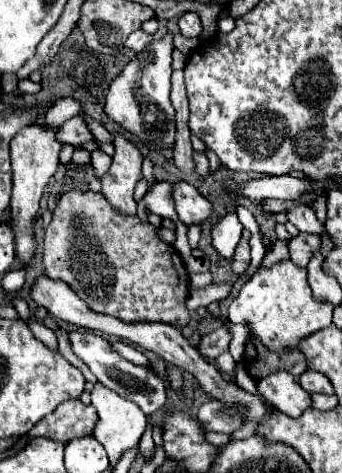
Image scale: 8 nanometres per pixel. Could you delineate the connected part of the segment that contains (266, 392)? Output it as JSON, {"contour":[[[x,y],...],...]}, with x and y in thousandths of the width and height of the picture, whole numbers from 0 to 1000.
{"contour":[[[807,786],[784,799],[766,799],[749,808],[749,816],[778,850],[789,850],[848,884],[871,884],[883,867],[895,867],[912,850],[906,833],[842,786]]]}

